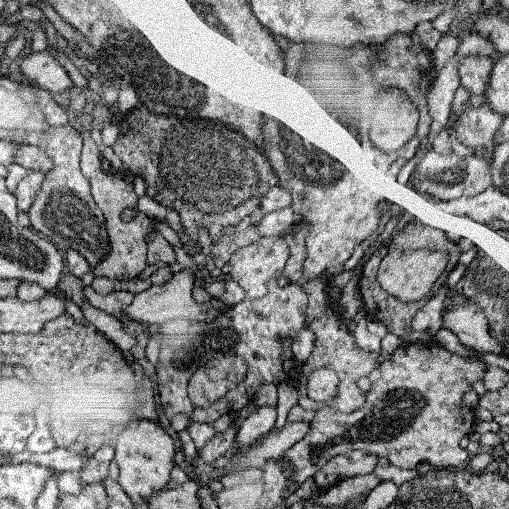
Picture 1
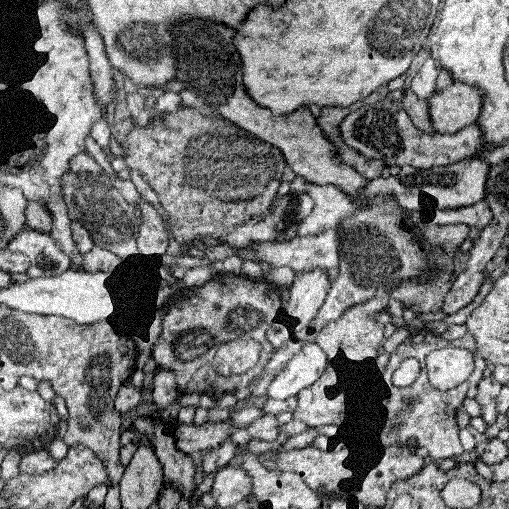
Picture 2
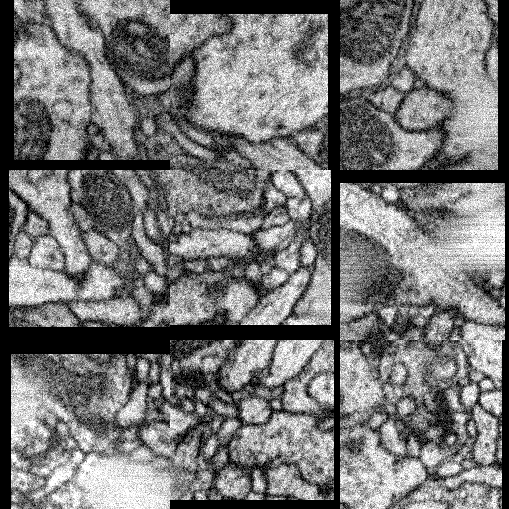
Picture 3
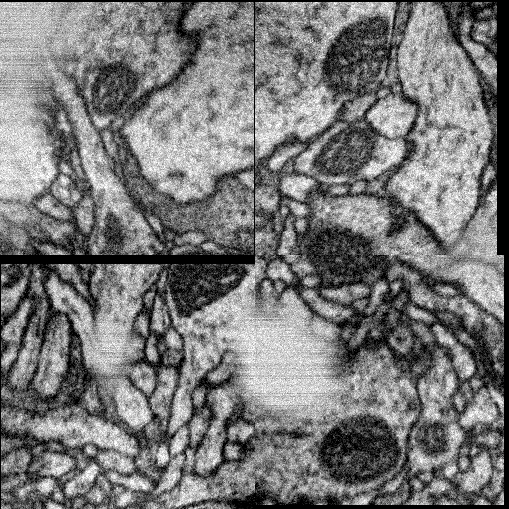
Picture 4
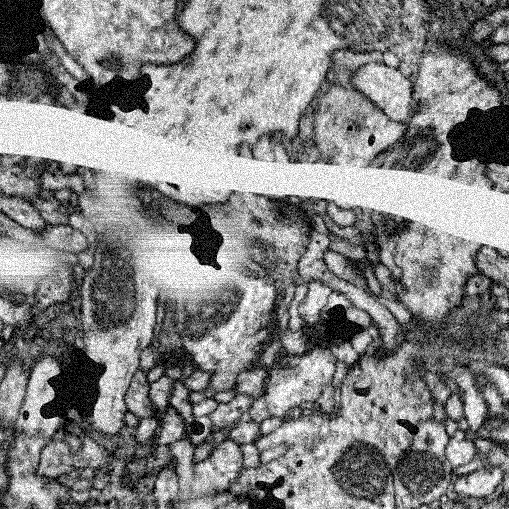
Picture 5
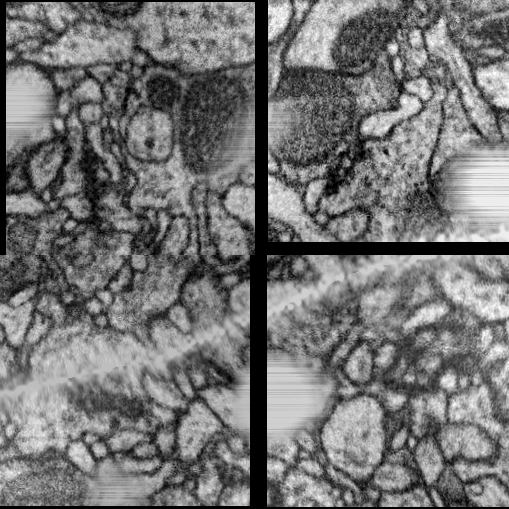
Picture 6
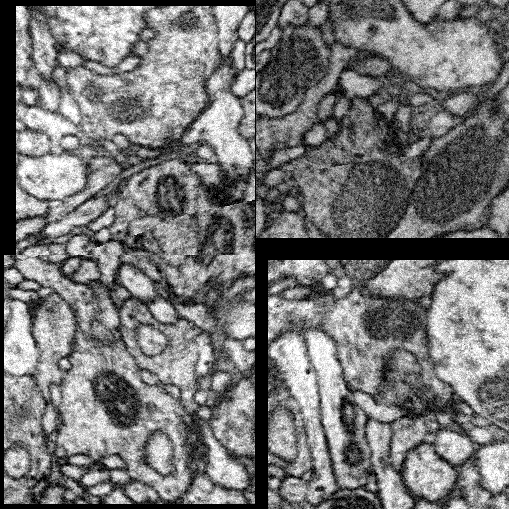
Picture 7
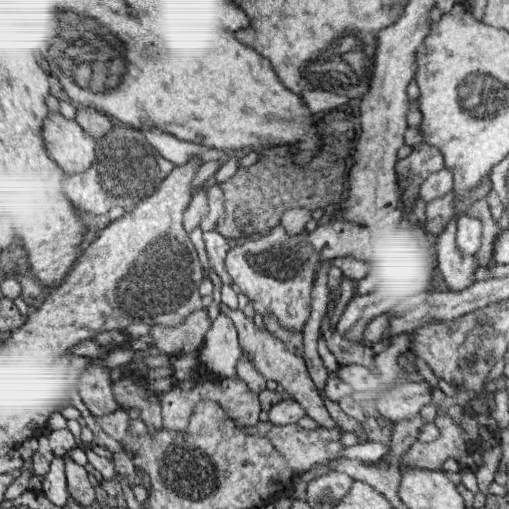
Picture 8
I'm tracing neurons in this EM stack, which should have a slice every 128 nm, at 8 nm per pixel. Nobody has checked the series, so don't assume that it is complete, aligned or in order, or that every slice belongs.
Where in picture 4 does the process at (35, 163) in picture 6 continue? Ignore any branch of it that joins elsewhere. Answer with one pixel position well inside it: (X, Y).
(355, 110)

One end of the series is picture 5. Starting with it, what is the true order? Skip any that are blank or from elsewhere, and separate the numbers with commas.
5, 4, 8, 3, 2, 7, 1, 6

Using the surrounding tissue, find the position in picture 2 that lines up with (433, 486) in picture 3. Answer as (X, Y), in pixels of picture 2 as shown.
(432, 480)

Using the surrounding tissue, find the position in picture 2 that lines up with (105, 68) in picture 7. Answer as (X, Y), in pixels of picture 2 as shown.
(65, 406)

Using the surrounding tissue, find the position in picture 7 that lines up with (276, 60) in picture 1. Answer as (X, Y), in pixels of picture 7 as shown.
(426, 280)

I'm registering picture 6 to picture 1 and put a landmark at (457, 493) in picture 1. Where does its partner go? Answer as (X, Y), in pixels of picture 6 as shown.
(21, 485)

